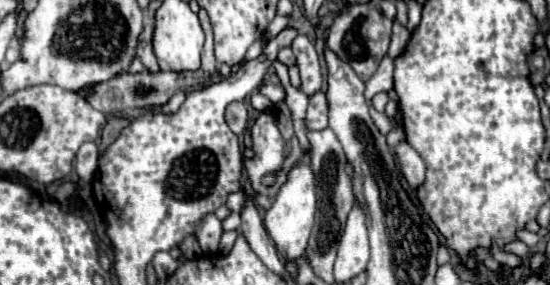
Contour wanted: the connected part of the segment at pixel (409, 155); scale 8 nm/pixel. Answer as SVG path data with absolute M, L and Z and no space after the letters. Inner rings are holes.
M402 141L396 147L396 157L400 161L402 173L404 173L406 181L410 183L410 187L416 189L418 185L422 185L422 181L426 179L426 163L422 161L420 153L414 147L410 147L406 141Z

